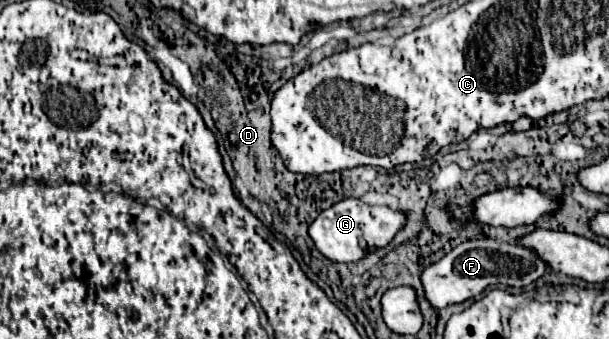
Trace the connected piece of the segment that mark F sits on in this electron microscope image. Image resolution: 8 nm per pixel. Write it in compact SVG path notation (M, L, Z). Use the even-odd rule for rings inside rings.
M480 238L456 246L440 262L428 266L422 272L422 282L424 282L426 298L432 302L432 306L444 308L448 304L470 300L482 294L488 286L504 284L512 288L524 288L550 272L552 268L548 266L548 262L544 262L532 248L512 242L492 240L492 238Z

